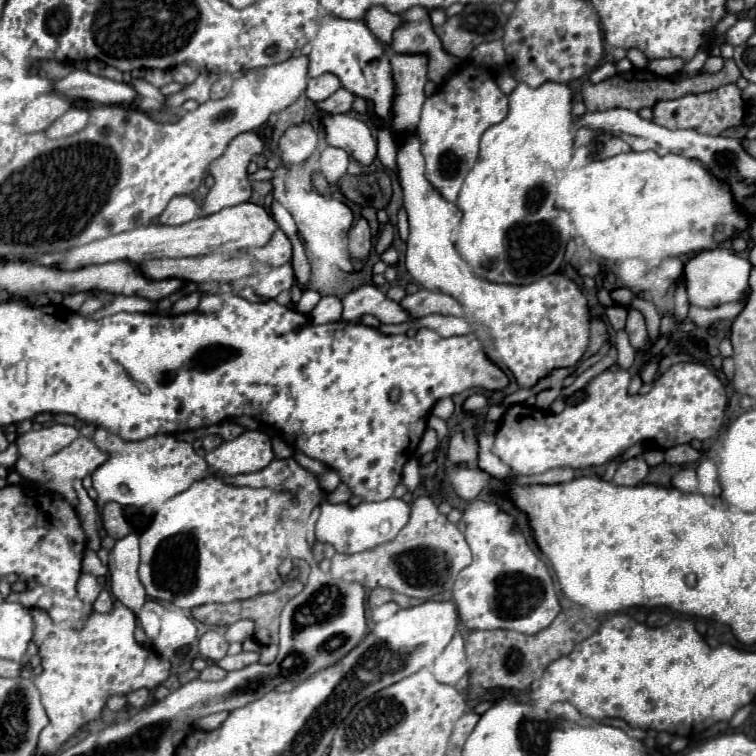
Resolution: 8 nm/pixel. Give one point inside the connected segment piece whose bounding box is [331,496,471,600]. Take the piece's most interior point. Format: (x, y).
(424, 559)

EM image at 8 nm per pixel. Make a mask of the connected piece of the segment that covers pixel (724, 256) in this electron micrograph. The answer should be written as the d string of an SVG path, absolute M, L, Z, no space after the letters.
M715 248L715 250L705 250L695 256L691 256L685 262L683 268L683 284L689 294L689 302L701 308L715 308L723 302L737 302L743 298L743 292L747 290L747 276L751 270L751 262L741 256L737 256L731 250L725 248Z

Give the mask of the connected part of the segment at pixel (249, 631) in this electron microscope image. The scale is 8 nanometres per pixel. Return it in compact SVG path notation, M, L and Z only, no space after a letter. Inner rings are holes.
M239 620L235 624L231 624L227 628L227 640L229 642L243 642L245 638L253 636L253 630L255 630L255 622L253 620Z

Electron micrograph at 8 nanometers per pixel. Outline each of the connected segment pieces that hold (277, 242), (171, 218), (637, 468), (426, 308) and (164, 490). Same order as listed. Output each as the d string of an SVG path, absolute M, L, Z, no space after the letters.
M277 230L267 246L249 250L249 256L253 260L257 260L259 264L283 266L283 264L291 262L291 258L293 258L293 246L291 246L291 240L287 238L287 234L283 230Z
M185 194L185 196L175 196L169 206L165 208L165 212L159 216L159 224L169 224L169 226L179 226L185 222L191 222L199 216L199 206L195 204L195 200Z
M635 456L631 460L625 460L617 468L613 482L619 484L619 486L637 486L637 484L641 484L645 480L647 472L649 472L649 466L643 460L643 456Z
M419 290L415 294L409 294L401 300L401 306L411 312L413 318L421 318L427 314L451 314L451 316L463 316L461 304L443 292L431 292L431 290Z
M97 428L93 434L95 444L109 454L109 460L93 472L93 488L97 490L97 508L99 514L107 502L119 502L121 506L145 506L151 512L155 506L163 504L171 496L187 490L195 480L201 480L209 474L209 468L201 456L193 452L189 442L177 440L175 436L157 434L145 440L127 442L121 436Z

